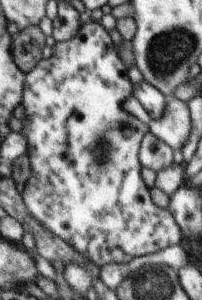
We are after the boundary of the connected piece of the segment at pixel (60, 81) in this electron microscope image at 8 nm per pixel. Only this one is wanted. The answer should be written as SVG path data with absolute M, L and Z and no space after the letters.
M82 23L78 36L74 36L67 42L56 42L52 49L53 54L50 58L42 58L38 65L26 74L21 101L21 104L26 109L22 118L24 122L22 133L26 134L29 143L26 154L30 157L32 168L31 175L27 182L24 183L25 189L21 194L29 212L40 223L43 223L44 227L52 230L52 233L67 241L68 245L71 245L80 255L89 257L98 267L102 267L106 263L118 263L125 266L134 257L142 257L142 255L148 255L148 253L154 253L182 243L183 233L172 213L168 209L158 207L152 201L150 188L142 180L139 149L141 148L143 137L149 132L149 125L124 110L122 106L124 101L133 95L133 80L128 76L127 67L120 60L118 52L116 52L117 45L112 42L109 32L100 23Z

